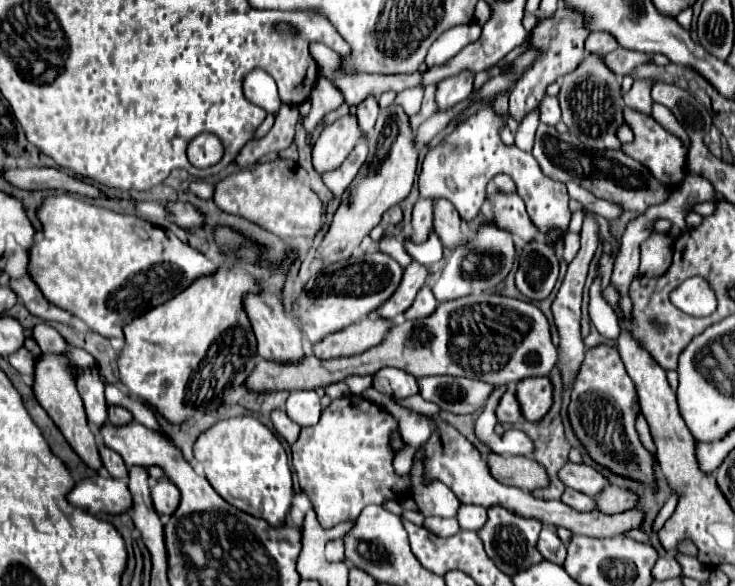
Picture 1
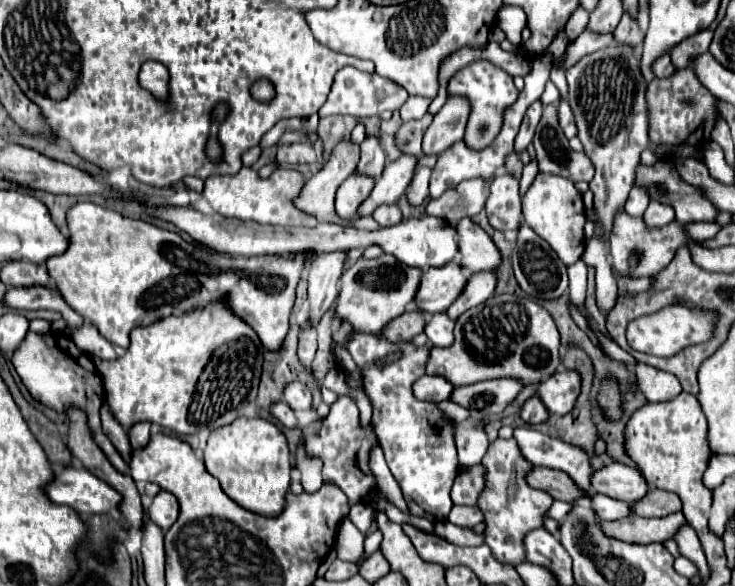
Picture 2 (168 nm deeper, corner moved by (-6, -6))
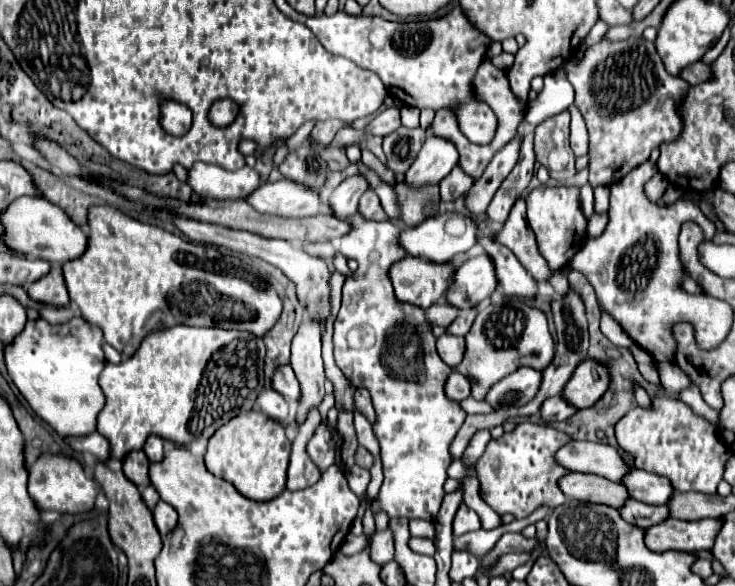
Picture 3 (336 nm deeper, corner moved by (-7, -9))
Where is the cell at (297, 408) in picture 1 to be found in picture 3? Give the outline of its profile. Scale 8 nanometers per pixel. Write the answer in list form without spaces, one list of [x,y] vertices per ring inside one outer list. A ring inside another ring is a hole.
[[[285,364],[283,368],[277,368],[273,378],[271,378],[271,388],[275,392],[279,392],[281,396],[285,396],[285,400],[289,400],[291,404],[295,404],[299,400],[299,382],[295,378],[295,372],[289,364]]]

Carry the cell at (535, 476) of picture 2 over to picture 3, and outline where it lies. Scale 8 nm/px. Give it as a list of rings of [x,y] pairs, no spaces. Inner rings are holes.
[[[571,472],[559,480],[559,486],[569,498],[581,500],[581,502],[595,502],[595,504],[607,504],[613,508],[623,508],[623,504],[631,500],[623,484],[617,484],[593,474]]]

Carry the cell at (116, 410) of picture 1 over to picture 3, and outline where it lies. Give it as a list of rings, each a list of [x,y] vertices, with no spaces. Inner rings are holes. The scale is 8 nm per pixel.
[[[149,436],[147,442],[145,442],[143,452],[147,454],[147,458],[149,458],[151,462],[163,460],[163,440],[161,440],[159,436]]]

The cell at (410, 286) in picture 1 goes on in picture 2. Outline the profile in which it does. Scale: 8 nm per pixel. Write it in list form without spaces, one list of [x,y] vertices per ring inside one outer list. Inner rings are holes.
[[[456,263],[432,267],[422,273],[422,285],[418,287],[418,297],[414,297],[414,303],[422,309],[422,313],[426,313],[426,317],[436,311],[446,311],[462,293],[464,283],[466,277]]]

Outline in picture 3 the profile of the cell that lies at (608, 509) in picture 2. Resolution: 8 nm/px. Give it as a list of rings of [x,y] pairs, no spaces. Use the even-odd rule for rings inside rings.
[[[629,500],[621,510],[621,516],[641,528],[649,528],[653,524],[661,524],[663,520],[669,518],[669,506],[651,506],[651,504],[643,504],[637,500]]]

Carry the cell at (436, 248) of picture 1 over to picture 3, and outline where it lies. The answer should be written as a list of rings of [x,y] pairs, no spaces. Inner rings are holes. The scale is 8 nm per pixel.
[[[447,213],[444,216],[443,214],[439,214],[439,216],[435,216],[435,218],[427,218],[423,224],[419,224],[419,226],[415,226],[415,228],[407,228],[407,230],[401,234],[401,244],[403,244],[403,248],[405,248],[411,256],[423,256],[423,258],[429,258],[429,260],[439,262],[439,264],[453,260],[457,254],[469,252],[469,250],[477,244],[479,226],[477,226],[477,222],[475,222],[473,218],[466,217],[468,222],[465,232],[459,234],[459,236],[449,234],[447,228],[445,228],[445,224],[447,224],[447,220],[449,220],[449,217],[453,214],[464,216],[460,213]]]

